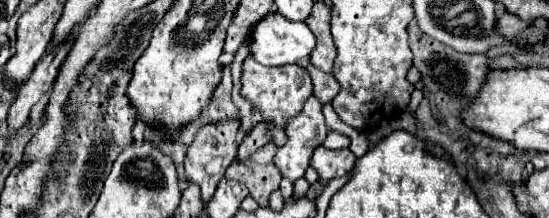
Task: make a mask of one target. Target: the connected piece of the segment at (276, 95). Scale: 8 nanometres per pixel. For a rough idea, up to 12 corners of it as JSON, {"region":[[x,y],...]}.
{"region":[[243,63],[243,97],[285,125],[313,95],[299,65]]}

